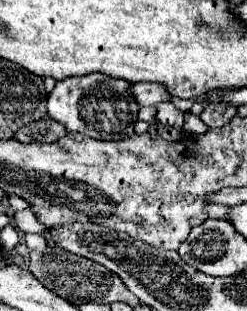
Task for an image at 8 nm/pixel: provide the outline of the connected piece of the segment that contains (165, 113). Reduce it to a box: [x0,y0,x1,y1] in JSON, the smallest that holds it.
[157,103,183,129]

